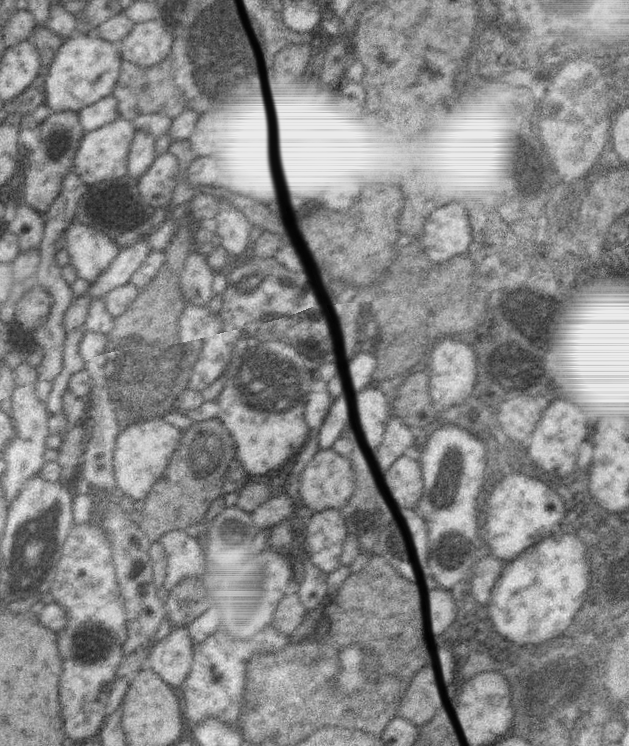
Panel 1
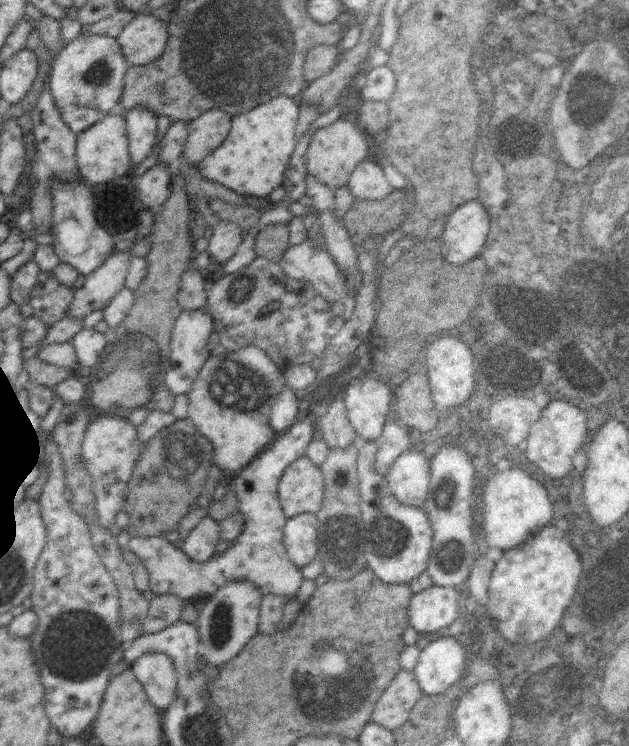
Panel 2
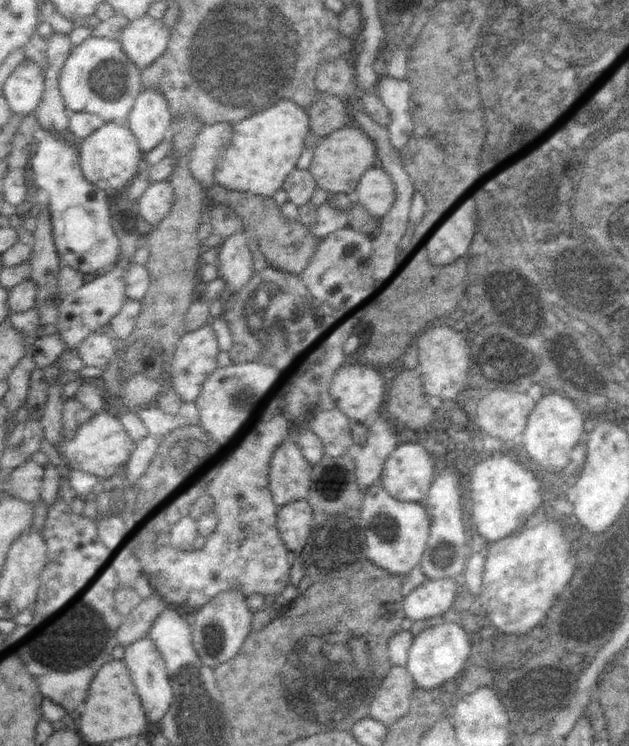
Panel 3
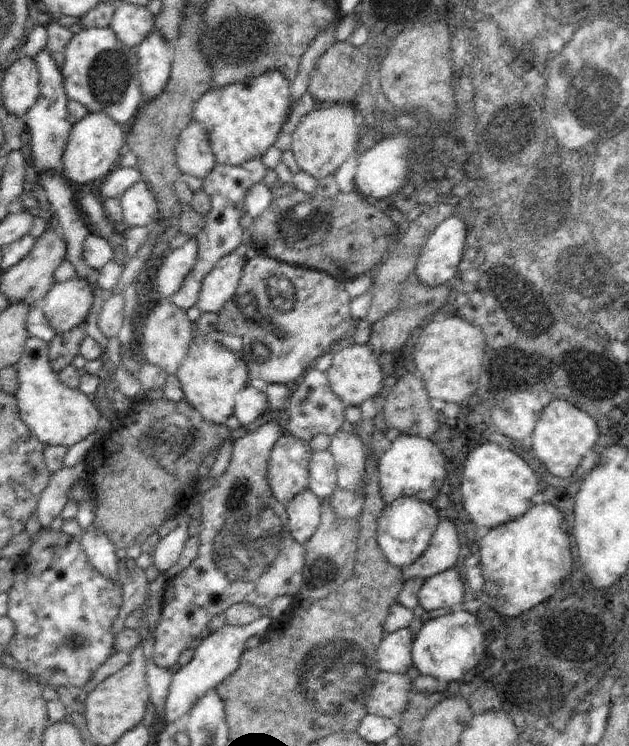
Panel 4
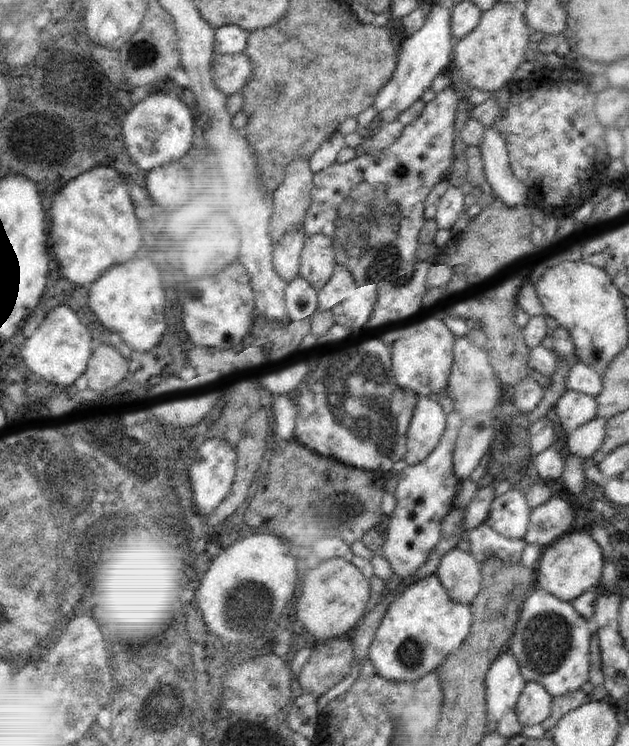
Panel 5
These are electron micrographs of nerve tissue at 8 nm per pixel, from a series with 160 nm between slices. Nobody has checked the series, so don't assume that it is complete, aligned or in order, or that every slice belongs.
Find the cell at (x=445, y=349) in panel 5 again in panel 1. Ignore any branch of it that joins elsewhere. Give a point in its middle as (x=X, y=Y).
(x=262, y=406)

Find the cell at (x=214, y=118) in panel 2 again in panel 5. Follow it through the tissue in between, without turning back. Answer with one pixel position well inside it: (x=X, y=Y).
(x=459, y=572)

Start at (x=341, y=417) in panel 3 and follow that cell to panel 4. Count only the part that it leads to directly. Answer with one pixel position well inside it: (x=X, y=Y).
(x=349, y=450)

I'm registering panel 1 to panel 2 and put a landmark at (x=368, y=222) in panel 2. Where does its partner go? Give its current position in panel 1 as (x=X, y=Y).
(x=342, y=230)

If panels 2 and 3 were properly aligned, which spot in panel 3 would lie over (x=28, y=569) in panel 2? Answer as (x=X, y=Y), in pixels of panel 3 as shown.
(x=36, y=578)

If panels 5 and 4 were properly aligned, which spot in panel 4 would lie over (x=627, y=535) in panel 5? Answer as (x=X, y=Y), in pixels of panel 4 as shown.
(x=21, y=178)

